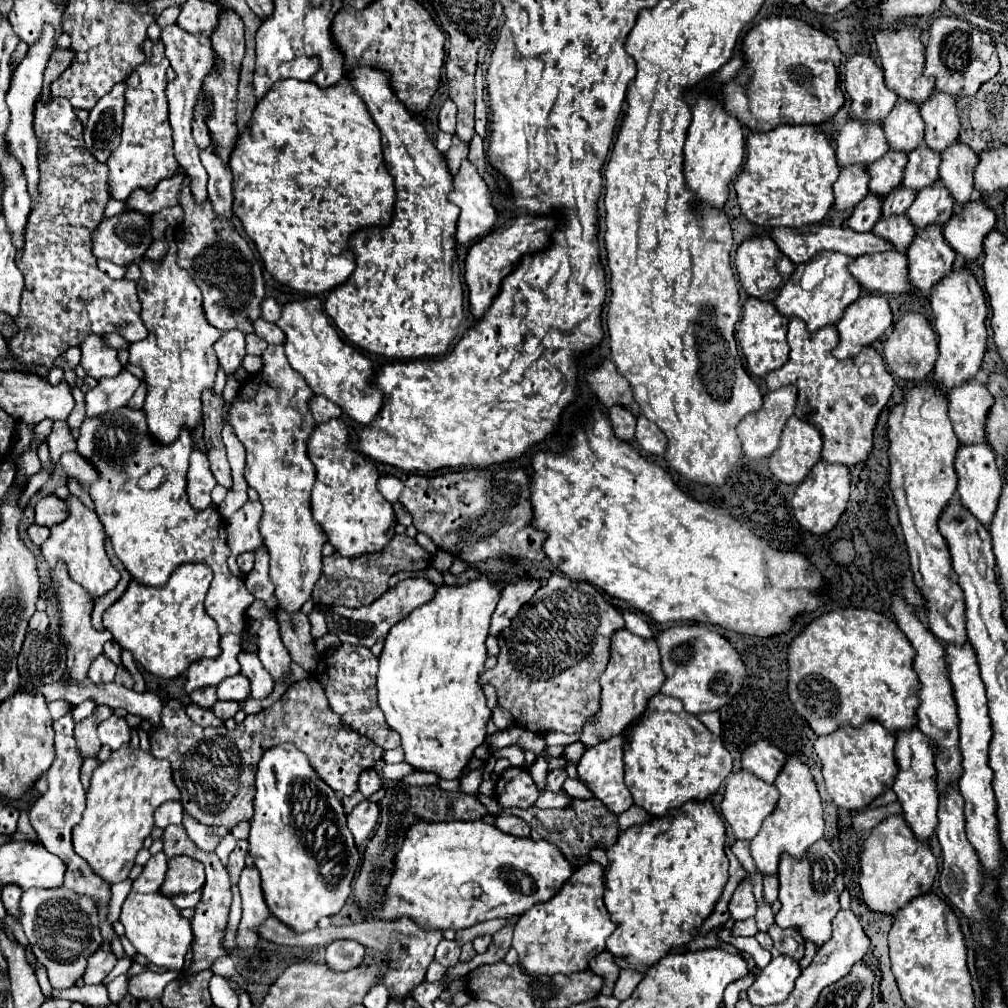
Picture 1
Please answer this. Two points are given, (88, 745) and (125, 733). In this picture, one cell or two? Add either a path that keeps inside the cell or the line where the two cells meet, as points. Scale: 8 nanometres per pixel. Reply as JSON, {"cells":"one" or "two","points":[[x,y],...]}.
{"cells":"two","points":[[102,744],[101,740],[99,739],[99,736],[97,735],[97,727],[99,726],[99,723],[101,723],[102,720],[108,719],[113,714]]}

